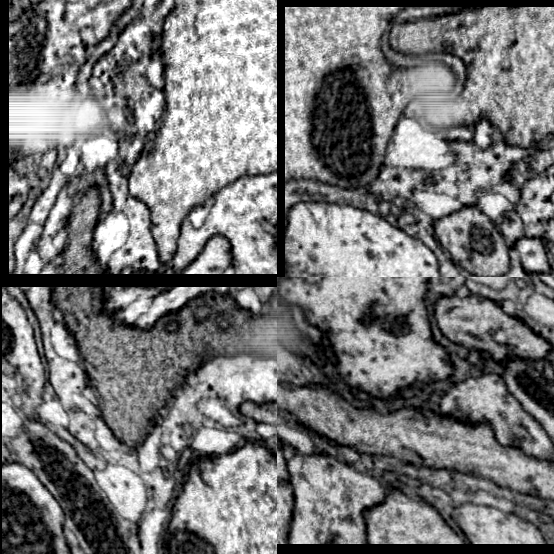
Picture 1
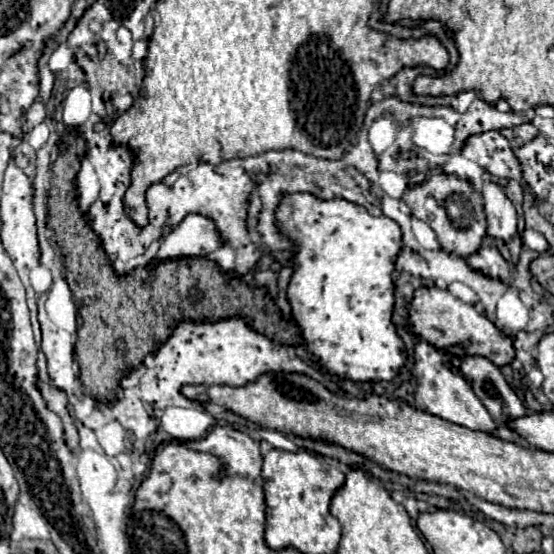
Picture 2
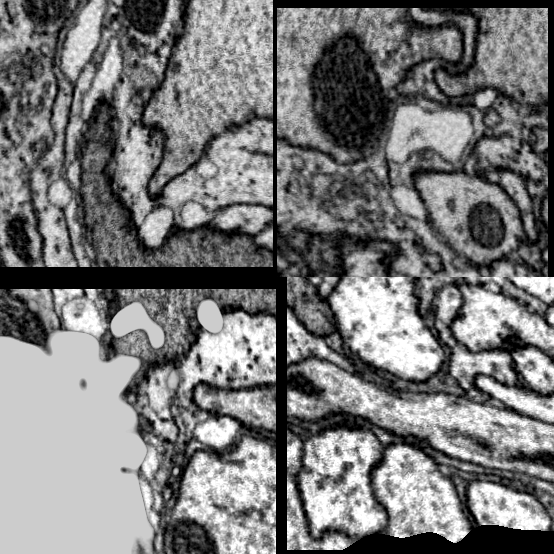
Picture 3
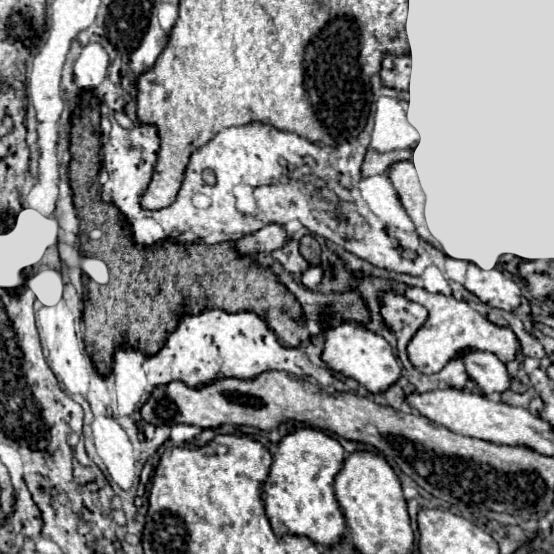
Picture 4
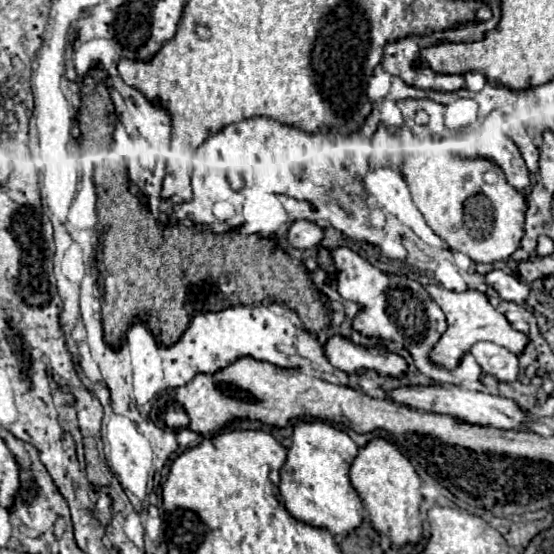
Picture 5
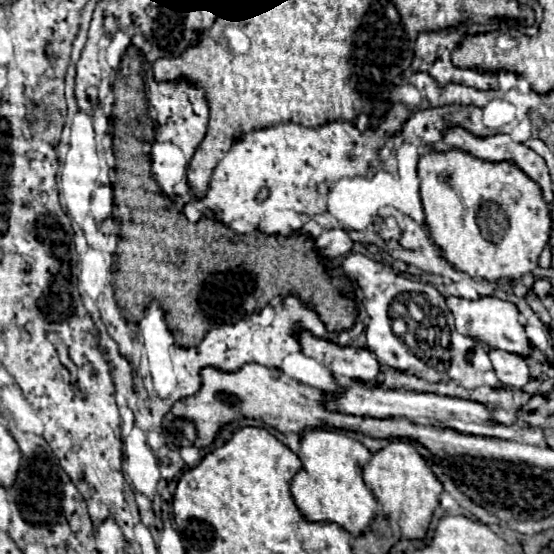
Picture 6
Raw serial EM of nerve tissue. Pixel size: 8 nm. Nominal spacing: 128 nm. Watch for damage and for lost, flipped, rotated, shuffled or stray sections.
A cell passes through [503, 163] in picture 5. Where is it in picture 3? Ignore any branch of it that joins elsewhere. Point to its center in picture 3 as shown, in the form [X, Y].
[515, 186]

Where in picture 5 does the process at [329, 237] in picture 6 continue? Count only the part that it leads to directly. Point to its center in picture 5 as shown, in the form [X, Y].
[305, 234]

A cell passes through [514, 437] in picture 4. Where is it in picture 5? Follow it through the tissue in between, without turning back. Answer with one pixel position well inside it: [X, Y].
[477, 408]

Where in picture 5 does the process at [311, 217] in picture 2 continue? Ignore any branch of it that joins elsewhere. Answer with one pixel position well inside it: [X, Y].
[340, 352]

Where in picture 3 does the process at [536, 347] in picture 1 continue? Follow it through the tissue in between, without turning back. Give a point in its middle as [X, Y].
[491, 321]

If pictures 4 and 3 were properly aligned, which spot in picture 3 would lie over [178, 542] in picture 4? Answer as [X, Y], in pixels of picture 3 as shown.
[203, 543]

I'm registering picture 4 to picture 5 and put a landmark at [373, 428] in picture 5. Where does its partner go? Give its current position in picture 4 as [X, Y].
[358, 425]

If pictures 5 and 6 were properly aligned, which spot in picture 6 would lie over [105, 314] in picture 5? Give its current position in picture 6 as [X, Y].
[120, 326]

